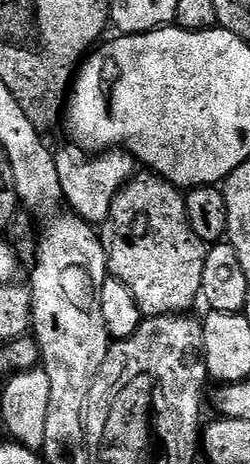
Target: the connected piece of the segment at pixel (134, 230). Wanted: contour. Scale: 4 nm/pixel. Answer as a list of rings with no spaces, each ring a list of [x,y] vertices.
[[[147,170],[140,171],[132,176],[127,181],[127,185],[119,191],[117,198],[113,198],[113,206],[109,210],[109,218],[101,225],[101,239],[105,246],[105,254],[107,255],[108,273],[125,286],[129,286],[129,294],[133,294],[133,298],[137,302],[137,306],[143,311],[144,317],[173,316],[176,314],[187,314],[192,311],[190,308],[194,306],[195,300],[197,304],[197,301],[200,299],[201,270],[207,257],[208,245],[204,244],[201,238],[197,238],[197,234],[193,234],[193,226],[189,226],[189,222],[187,221],[187,201],[184,193],[176,188],[175,185]]]

